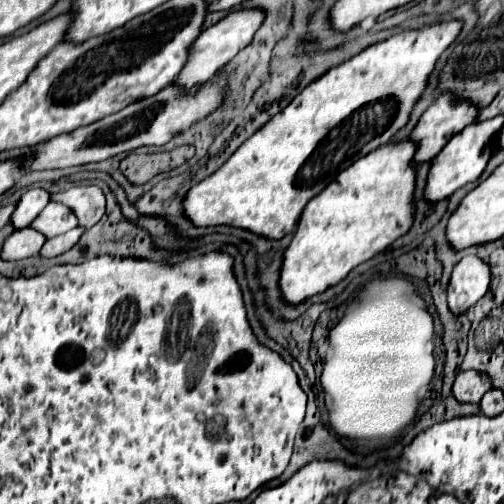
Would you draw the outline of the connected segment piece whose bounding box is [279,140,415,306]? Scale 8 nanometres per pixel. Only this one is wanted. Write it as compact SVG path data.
M403 140L399 144L387 144L369 152L349 168L345 168L337 178L327 184L315 200L309 200L307 208L299 216L291 244L283 252L283 264L279 270L279 290L283 302L297 306L311 296L325 292L331 286L337 286L355 266L371 260L375 254L383 252L391 242L403 236L413 224L413 188L415 188L415 164L413 164L415 144Z

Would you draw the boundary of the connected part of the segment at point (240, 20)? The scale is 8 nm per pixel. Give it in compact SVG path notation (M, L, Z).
M241 10L241 12L231 12L229 16L225 16L217 24L203 30L197 36L195 44L189 46L189 58L187 58L183 70L179 72L179 76L175 78L173 84L183 88L185 92L189 92L191 88L209 82L217 74L217 70L221 70L243 46L247 46L253 40L253 34L259 30L261 22L263 22L263 12L259 12L259 10Z

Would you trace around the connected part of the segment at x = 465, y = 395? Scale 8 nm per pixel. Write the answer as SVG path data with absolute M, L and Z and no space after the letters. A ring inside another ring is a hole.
M477 370L459 372L453 384L453 396L457 398L457 402L467 404L479 404L487 390L491 390L491 378L485 372Z

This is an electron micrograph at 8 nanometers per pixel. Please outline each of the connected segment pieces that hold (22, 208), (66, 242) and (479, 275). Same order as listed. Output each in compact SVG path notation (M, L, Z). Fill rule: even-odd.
M31 188L19 198L9 222L13 224L15 230L27 228L47 204L49 204L49 192L43 188Z
M77 226L77 228L73 228L71 232L63 234L63 236L55 236L51 240L47 240L43 244L43 248L39 250L39 256L41 258L53 258L53 256L59 256L59 254L71 250L75 246L75 242L81 238L81 232L83 232L83 228Z
M463 256L461 262L453 268L451 282L447 288L449 310L453 316L465 314L475 306L489 288L489 266L477 256Z

